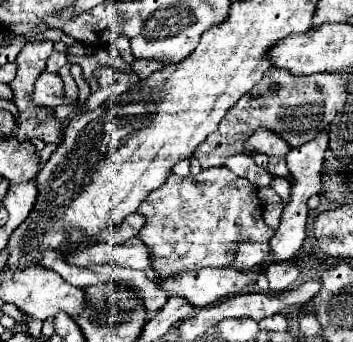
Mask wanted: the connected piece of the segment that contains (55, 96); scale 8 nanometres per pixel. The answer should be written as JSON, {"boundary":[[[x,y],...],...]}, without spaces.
{"boundary":[[[43,71],[37,77],[37,81],[33,85],[31,99],[39,107],[57,107],[57,105],[63,105],[63,103],[73,103],[73,101],[67,101],[63,97],[61,77],[57,73],[49,73],[49,71]]]}

